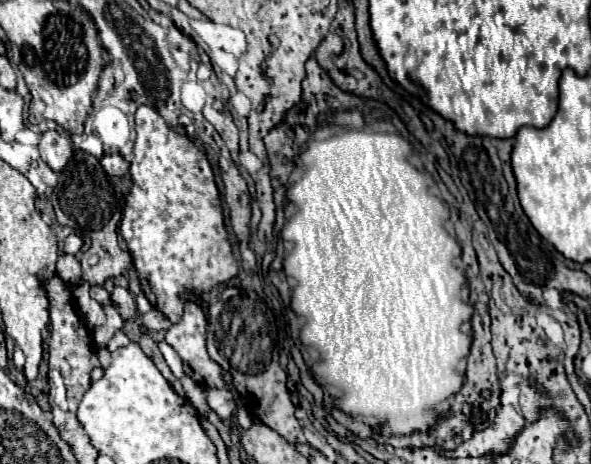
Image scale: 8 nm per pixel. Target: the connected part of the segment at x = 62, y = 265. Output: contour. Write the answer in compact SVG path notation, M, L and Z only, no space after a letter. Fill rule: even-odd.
M65 254L59 258L57 262L57 276L65 282L65 284L73 284L81 278L82 270L81 264L75 256Z

